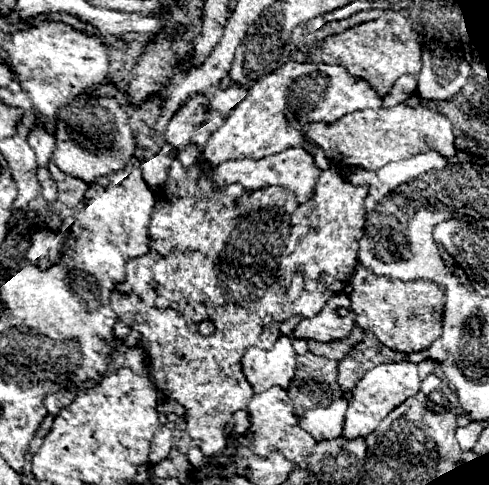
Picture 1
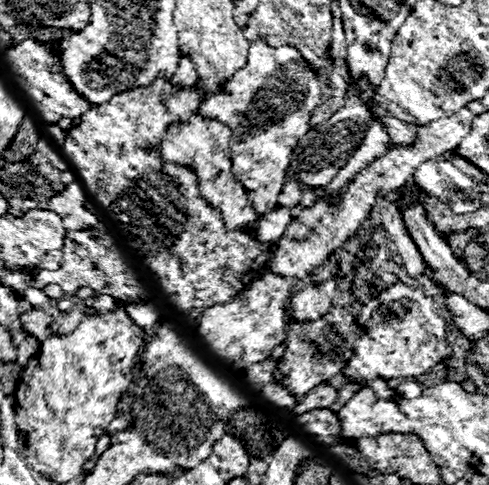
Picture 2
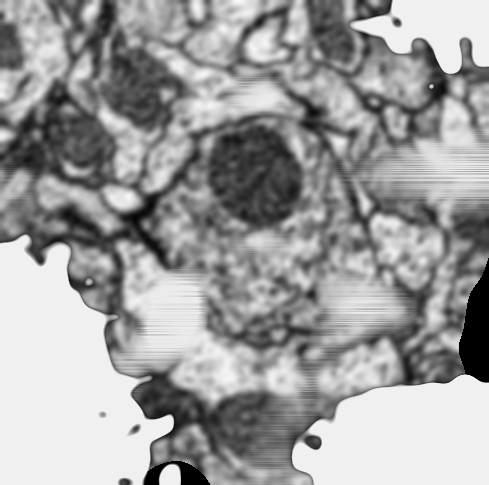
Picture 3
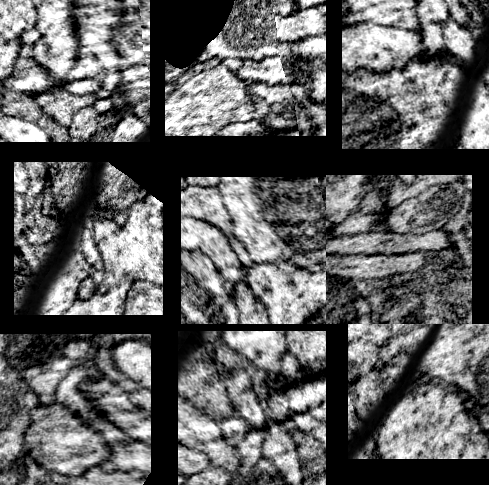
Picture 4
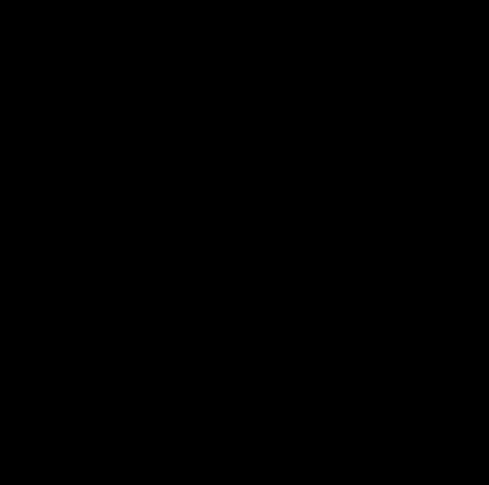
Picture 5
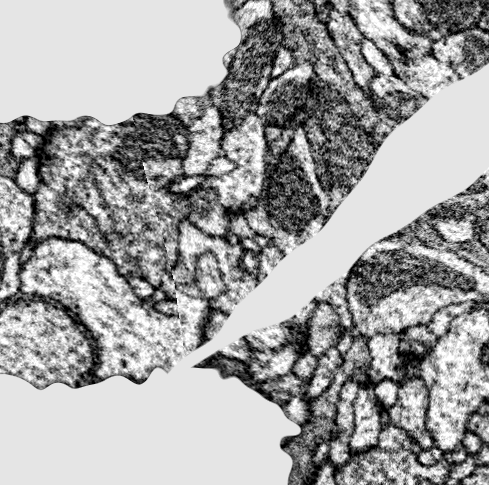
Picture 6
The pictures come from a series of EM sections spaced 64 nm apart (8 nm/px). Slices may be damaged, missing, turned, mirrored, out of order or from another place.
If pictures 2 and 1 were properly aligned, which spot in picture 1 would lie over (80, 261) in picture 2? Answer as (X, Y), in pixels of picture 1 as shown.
(221, 400)

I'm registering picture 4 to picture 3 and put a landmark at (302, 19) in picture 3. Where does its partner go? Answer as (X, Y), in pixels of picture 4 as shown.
(196, 268)

